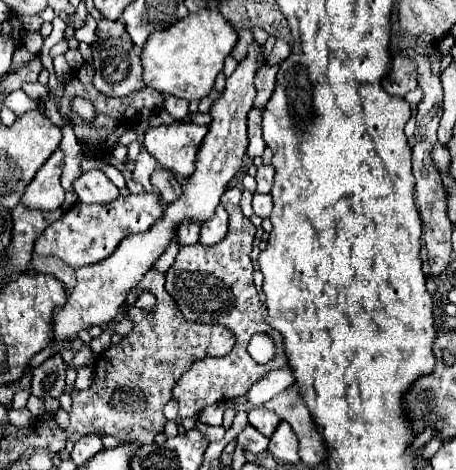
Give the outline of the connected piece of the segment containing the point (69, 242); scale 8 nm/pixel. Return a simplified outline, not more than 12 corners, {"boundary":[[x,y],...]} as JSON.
{"boundary":[[157,194],[75,202],[33,250],[71,268],[163,218]]}

